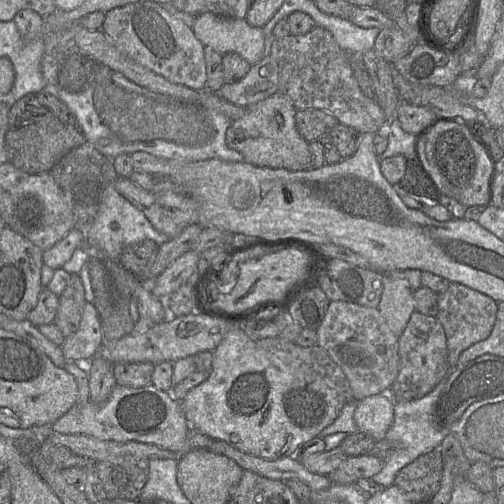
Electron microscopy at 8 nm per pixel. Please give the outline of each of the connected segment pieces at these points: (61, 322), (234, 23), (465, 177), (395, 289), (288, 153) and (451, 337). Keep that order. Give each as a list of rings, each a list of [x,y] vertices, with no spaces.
[[[78,273],[71,274],[66,289],[59,296],[59,307],[53,322],[65,339],[78,330],[85,303],[82,280]]]
[[[207,12],[195,17],[195,37],[218,53],[236,53],[250,65],[264,57],[263,28],[254,27],[246,19],[225,18]]]
[[[449,131],[439,136],[434,145],[436,164],[442,175],[455,187],[465,188],[472,180],[476,158],[462,131]]]
[[[396,274],[383,275],[383,289],[377,308],[389,328],[400,336],[416,310],[413,291]]]
[[[282,93],[245,107],[242,118],[232,121],[226,131],[229,148],[240,152],[244,161],[255,166],[301,171],[312,167],[308,142],[299,134],[295,125],[296,108]]]
[[[450,282],[445,291],[438,293],[437,305],[438,311],[436,319],[438,319],[438,321],[441,323],[445,332],[448,350],[448,362],[450,368],[452,369],[458,365],[458,358],[465,349],[489,337],[496,321],[498,308],[497,302],[489,296],[465,285]]]

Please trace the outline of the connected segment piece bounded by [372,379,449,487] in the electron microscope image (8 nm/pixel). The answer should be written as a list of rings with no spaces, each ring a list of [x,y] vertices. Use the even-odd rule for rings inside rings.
[[[445,379],[437,384],[430,393],[420,399],[408,402],[395,401],[394,421],[385,437],[385,439],[391,443],[393,452],[390,457],[385,460],[382,470],[372,477],[375,483],[384,487],[394,485],[395,477],[403,467],[422,454],[440,447],[449,431],[437,428],[433,424],[433,411],[444,385]]]

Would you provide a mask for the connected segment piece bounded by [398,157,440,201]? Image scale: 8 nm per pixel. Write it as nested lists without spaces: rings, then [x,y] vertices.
[[[415,157],[407,159],[405,173],[398,186],[413,198],[428,198],[438,201],[439,190]]]

